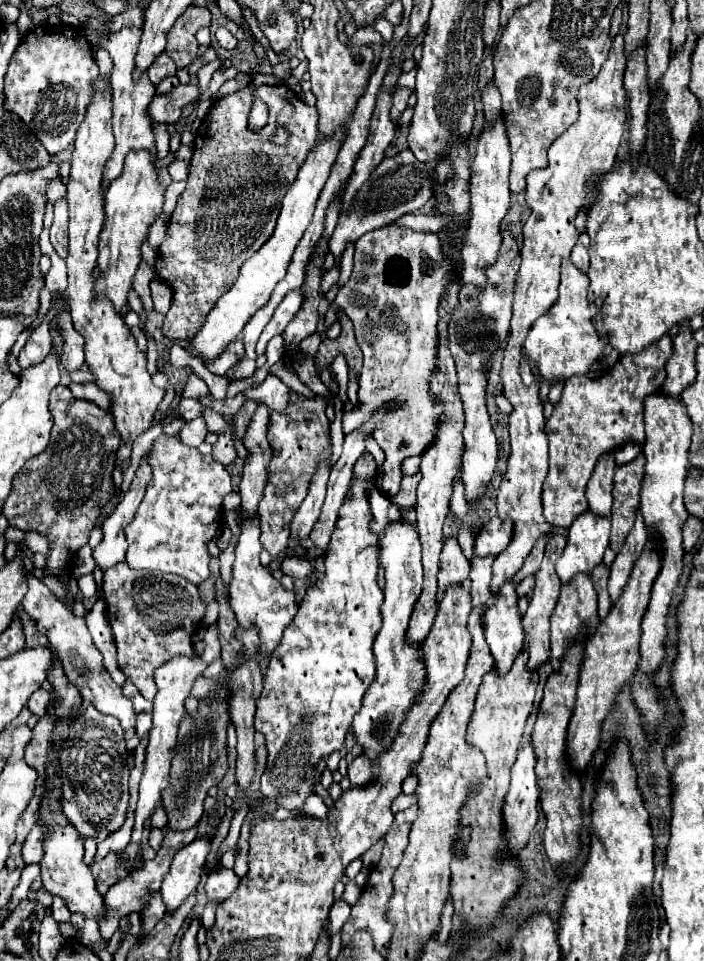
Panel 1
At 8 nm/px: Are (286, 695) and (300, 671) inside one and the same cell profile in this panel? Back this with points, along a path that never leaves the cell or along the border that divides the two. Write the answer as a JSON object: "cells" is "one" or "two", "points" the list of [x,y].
{"cells":"one","points":[[296,683]]}

